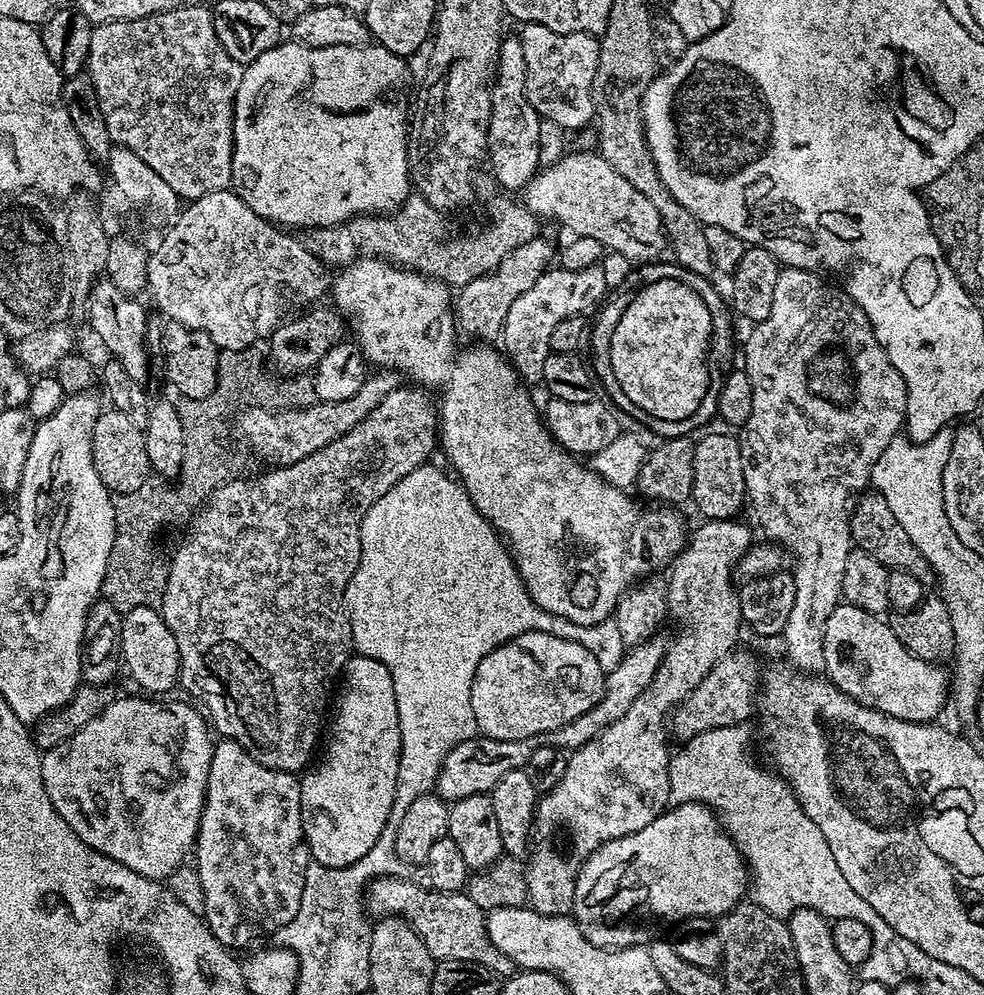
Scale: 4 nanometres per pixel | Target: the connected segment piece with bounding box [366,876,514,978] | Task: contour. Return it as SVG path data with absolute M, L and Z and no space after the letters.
M380 876L366 889L366 908L373 917L399 916L430 950L433 961L453 960L454 962L474 962L489 968L497 977L513 975L512 960L502 954L491 942L485 930L484 909L470 902L467 891L440 892L437 888L423 883L406 882L402 878Z

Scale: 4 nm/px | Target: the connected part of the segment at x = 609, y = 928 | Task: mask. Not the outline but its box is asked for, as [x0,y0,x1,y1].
[571,802,750,949]

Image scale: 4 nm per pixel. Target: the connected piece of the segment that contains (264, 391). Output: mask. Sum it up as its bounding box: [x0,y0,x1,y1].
[163,344,315,495]

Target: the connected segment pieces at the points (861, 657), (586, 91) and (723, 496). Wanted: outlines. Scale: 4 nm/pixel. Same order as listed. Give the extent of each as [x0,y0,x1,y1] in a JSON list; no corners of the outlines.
[[823,602,950,721],[518,24,599,130],[691,432,746,520]]

